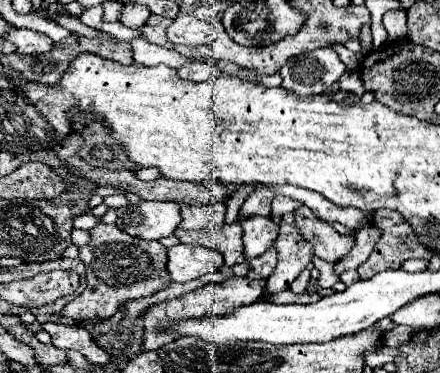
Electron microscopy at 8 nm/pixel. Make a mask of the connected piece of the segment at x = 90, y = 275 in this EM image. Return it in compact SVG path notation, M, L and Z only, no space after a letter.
M96 225L90 229L92 241L80 247L80 259L86 267L88 287L72 299L60 315L74 319L78 325L96 325L112 317L120 303L128 299L148 297L170 285L170 275L166 269L166 247L160 241L144 241L130 237L116 225Z

